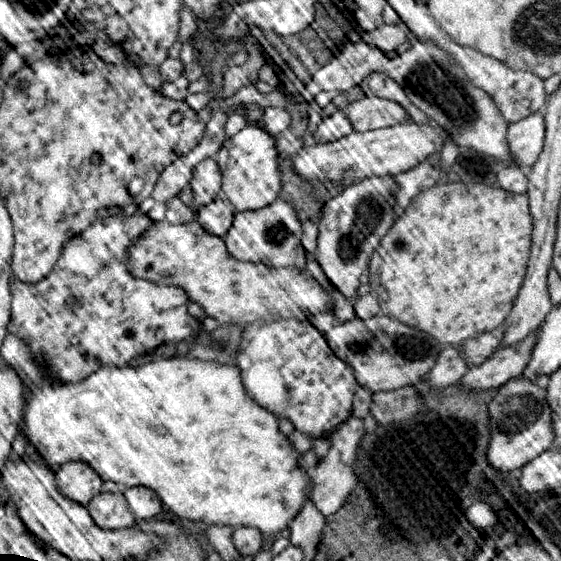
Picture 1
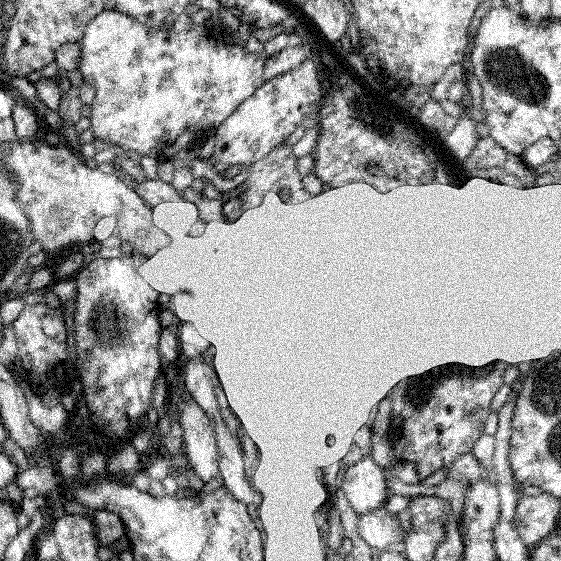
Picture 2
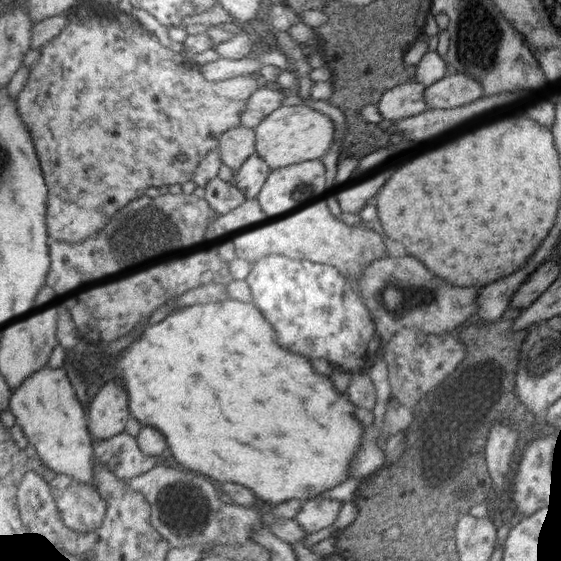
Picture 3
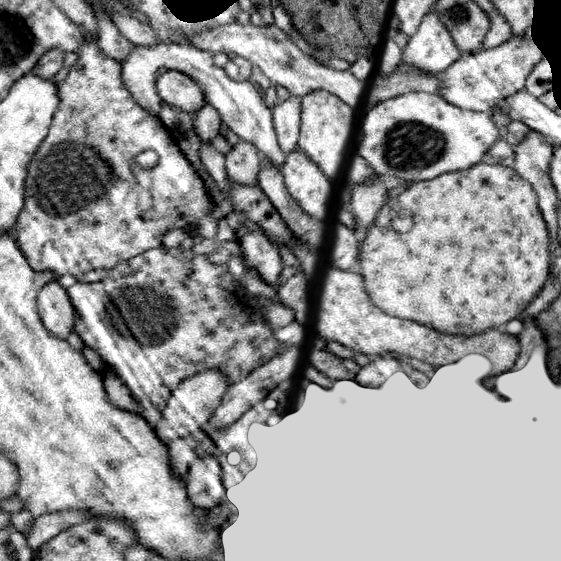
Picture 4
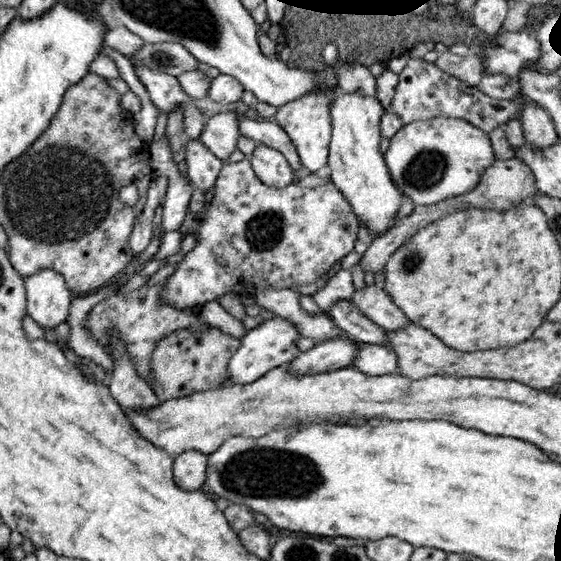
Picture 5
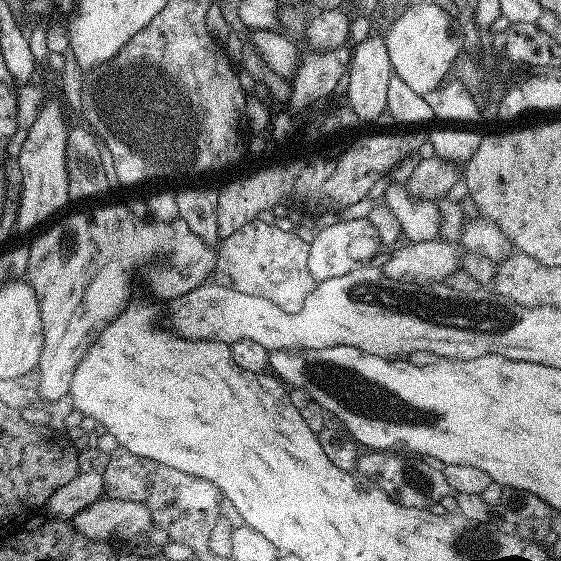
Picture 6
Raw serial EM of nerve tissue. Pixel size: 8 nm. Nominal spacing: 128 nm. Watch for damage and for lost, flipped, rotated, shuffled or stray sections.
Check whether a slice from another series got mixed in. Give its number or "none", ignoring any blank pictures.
2

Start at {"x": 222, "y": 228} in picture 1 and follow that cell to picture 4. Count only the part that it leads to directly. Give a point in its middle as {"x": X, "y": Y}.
{"x": 241, "y": 105}

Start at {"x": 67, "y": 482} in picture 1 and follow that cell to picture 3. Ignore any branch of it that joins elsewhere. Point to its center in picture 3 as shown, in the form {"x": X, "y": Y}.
{"x": 108, "y": 414}

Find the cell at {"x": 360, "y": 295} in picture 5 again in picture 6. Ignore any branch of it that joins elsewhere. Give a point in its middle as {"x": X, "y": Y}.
{"x": 480, "y": 235}

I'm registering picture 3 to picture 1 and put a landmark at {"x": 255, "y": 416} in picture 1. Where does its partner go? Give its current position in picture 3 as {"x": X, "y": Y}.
{"x": 266, "y": 362}

